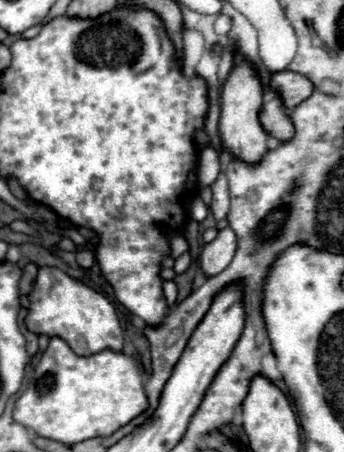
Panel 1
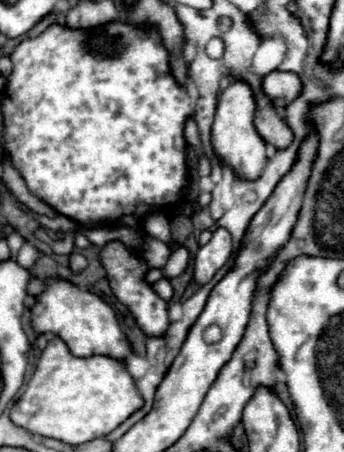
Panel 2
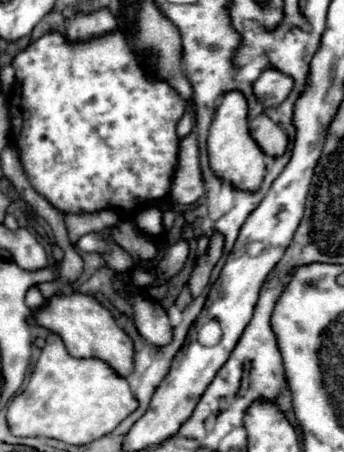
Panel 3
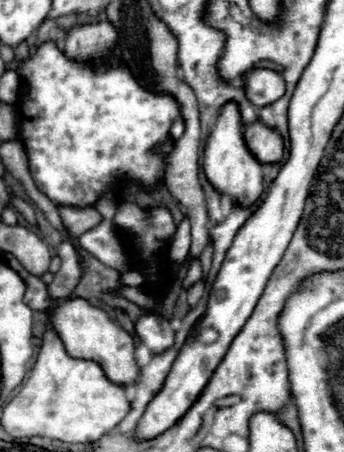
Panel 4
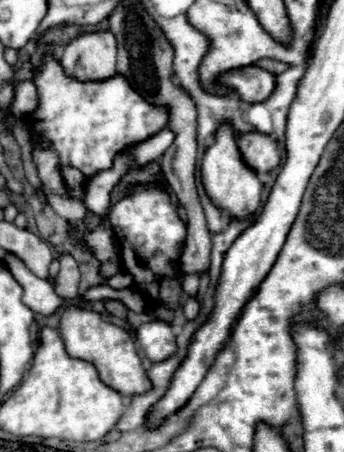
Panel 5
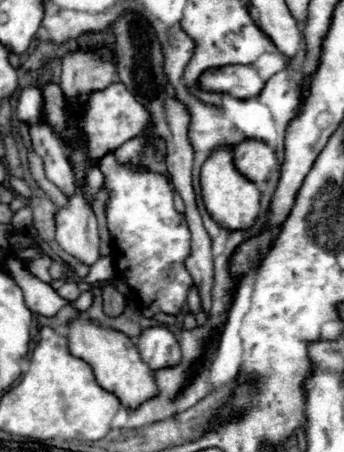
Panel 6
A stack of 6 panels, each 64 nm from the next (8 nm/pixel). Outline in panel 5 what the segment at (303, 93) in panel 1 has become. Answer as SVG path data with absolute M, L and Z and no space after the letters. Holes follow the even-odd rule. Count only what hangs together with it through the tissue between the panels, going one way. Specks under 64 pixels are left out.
M258 66L240 68L236 72L228 72L222 80L226 86L232 86L238 96L248 104L258 104L268 100L276 90L276 76Z

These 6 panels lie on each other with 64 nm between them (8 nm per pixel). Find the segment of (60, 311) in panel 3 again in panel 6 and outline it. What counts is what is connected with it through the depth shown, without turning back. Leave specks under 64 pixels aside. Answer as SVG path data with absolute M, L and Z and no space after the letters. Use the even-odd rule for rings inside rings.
M76 318L68 324L68 350L72 356L88 362L94 370L96 382L104 390L116 394L118 400L128 408L136 408L136 404L142 404L144 400L156 396L152 370L148 368L148 364L144 364L144 360L140 360L136 346L124 332L100 326L88 318Z

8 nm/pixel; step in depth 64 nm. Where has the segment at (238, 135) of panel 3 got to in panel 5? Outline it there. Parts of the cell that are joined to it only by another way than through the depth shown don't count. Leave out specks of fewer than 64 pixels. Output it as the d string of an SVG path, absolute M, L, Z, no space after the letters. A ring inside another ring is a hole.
M224 122L216 134L212 144L208 146L204 158L202 158L202 182L206 186L208 196L212 198L212 202L222 208L228 210L230 216L244 216L248 218L258 206L260 206L260 194L262 194L262 184L258 180L256 170L252 170L238 148L238 132L232 128L232 124Z

